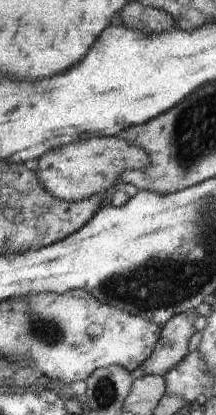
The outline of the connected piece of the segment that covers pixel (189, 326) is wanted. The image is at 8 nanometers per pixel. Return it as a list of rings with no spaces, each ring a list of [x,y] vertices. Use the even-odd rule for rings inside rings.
[[[182,313],[172,316],[164,324],[152,354],[142,363],[146,375],[164,377],[188,354],[190,338],[197,332],[195,318]]]

